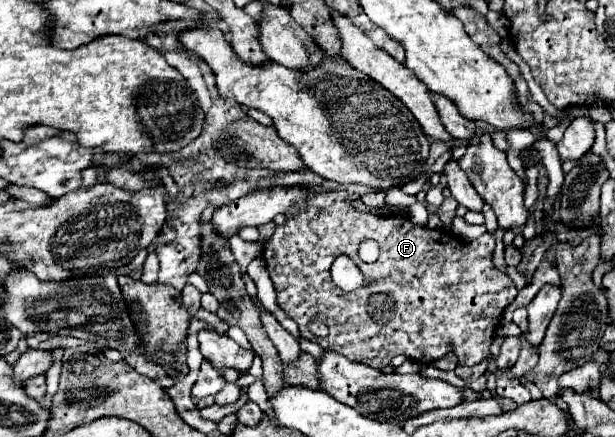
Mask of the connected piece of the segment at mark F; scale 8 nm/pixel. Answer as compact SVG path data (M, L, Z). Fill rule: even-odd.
M341 189L341 191L319 193L319 195L315 195L315 199L311 199L311 203L307 203L307 207L303 207L303 211L287 211L287 215L285 215L287 221L285 221L283 225L279 225L279 227L275 229L275 233L271 235L271 239L263 245L263 259L265 259L265 263L267 263L269 277L271 277L273 285L275 285L275 291L277 291L277 305L299 325L299 331L301 331L303 339L309 339L309 341L313 341L313 343L319 343L325 351L341 353L341 355L345 355L347 359L357 361L357 363L365 363L365 365L369 365L369 367L373 367L373 369L383 369L383 367L387 367L389 361L391 361L395 355L405 355L407 359L413 359L413 361L423 363L423 365L429 365L431 361L437 361L437 359L441 359L441 357L447 355L447 353L455 353L457 359L459 359L459 365L467 365L467 367L473 367L473 365L485 361L485 359L489 357L489 345L491 345L491 341L493 341L493 335L495 335L495 329L497 329L497 325L499 325L499 319L501 319L505 307L517 297L517 287L515 287L515 283L509 279L509 275L505 275L505 273L501 273L499 269L495 269L495 265L493 265L493 261L491 261L493 249L495 249L495 239L493 239L493 235L491 235L491 233L485 233L485 235L481 235L479 239L467 243L467 241L459 239L455 233L451 233L449 229L429 229L429 227L413 225L405 215L395 215L395 217L389 215L389 217L383 217L383 215L373 215L373 213L359 213L359 211L357 211L347 199L343 199L343 197L345 197L345 191L343 191L343 189ZM365 239L375 239L375 241L379 243L381 255L379 255L377 263L371 263L371 265L369 265L369 263L363 263L363 261L359 259L357 247L359 247L359 243L365 241ZM339 255L347 255L347 257L365 273L365 277L373 279L373 285L361 287L361 289L357 289L357 291L353 291L353 293L343 293L339 287L331 285L329 269L331 269L331 263L335 261L335 257L339 257ZM311 319L323 321L323 323L329 327L331 335L327 335L325 339L317 339L313 333L309 333L307 325L309 325Z

